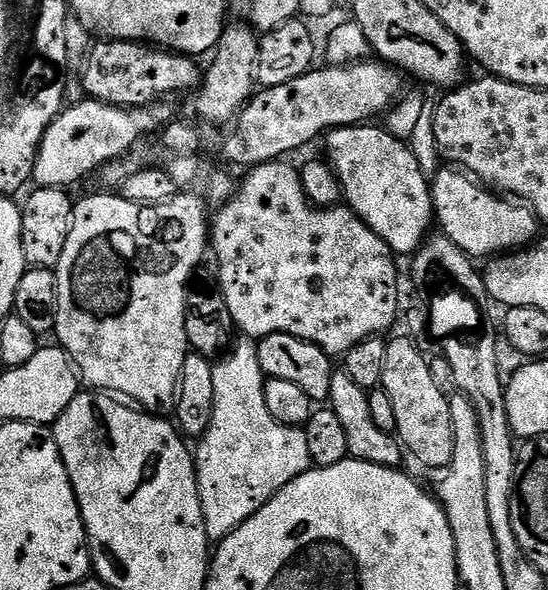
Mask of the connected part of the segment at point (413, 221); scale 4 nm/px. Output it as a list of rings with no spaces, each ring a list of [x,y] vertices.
[[[360,124],[358,126],[341,126],[338,130],[326,135],[326,161],[330,162],[339,183],[343,189],[346,205],[354,214],[358,214],[396,256],[414,255],[420,250],[432,233],[431,224],[436,217],[435,206],[432,202],[432,183],[422,174],[421,167],[414,156],[410,145],[404,139],[395,138],[386,128],[378,130],[375,124]]]

